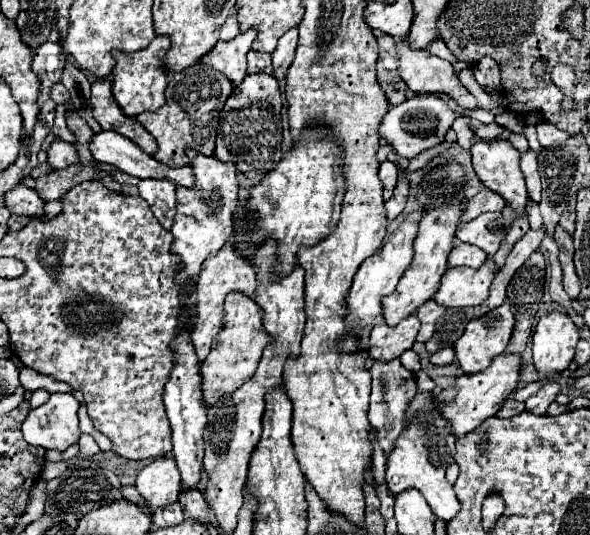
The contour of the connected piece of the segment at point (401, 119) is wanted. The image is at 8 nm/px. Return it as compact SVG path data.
M417 94L413 98L407 98L405 102L389 108L385 118L381 120L379 136L381 136L381 142L391 144L393 150L399 156L413 158L419 152L441 144L443 138L445 138L445 132L451 128L455 118L457 118L457 114L443 100L439 100L437 96L433 96L433 94Z

